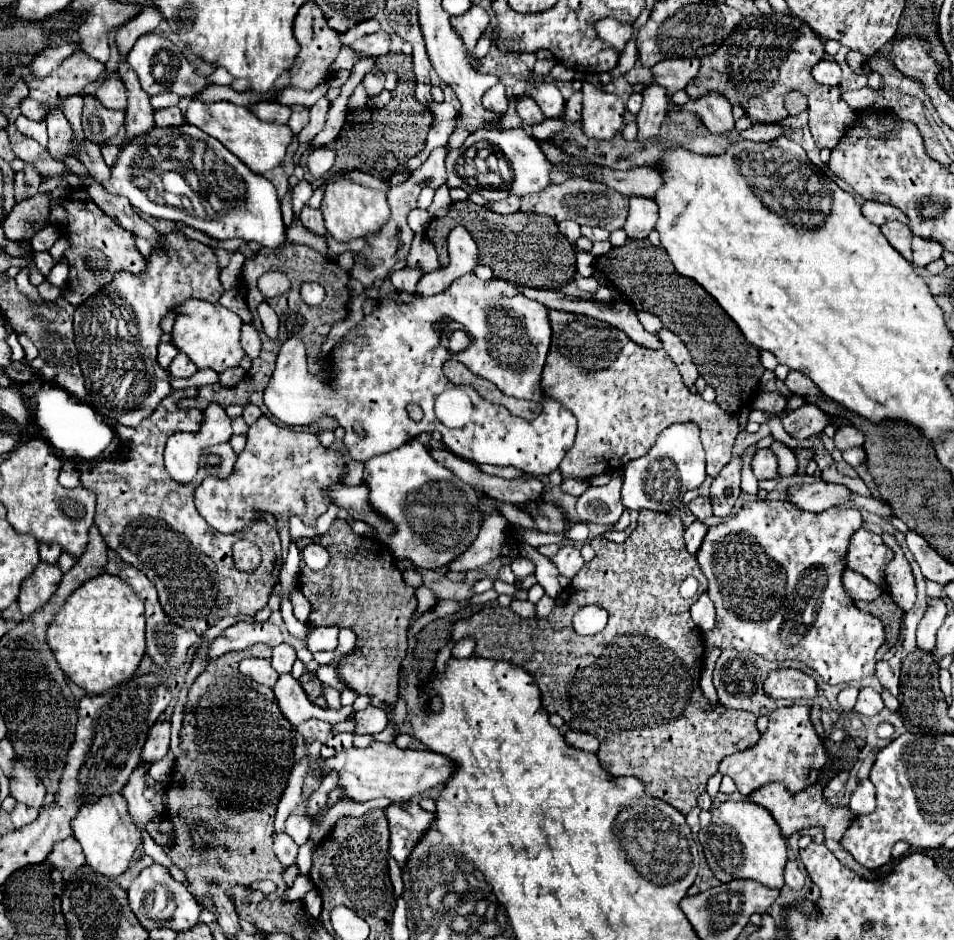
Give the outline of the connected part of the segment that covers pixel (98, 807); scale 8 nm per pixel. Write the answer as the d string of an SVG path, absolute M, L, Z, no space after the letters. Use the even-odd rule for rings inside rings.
M121 793L105 795L93 805L83 805L79 809L77 817L73 819L71 829L73 829L73 837L77 837L83 847L87 865L105 877L117 877L117 875L125 873L129 867L129 861L133 857L133 851L141 841L141 833L133 825L131 817L127 813L127 803Z

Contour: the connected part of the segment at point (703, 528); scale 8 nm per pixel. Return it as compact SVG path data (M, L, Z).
M693 521L693 523L685 529L685 543L687 543L687 547L693 551L693 555L695 555L695 551L699 549L701 539L703 539L703 535L706 535L707 531L708 527L701 521Z

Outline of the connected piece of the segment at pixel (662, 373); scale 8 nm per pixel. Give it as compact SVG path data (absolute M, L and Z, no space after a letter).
M549 311L549 321L551 321L553 337L551 337L547 363L543 367L541 387L547 399L555 399L575 415L579 427L575 445L567 451L565 459L559 465L563 479L591 479L601 473L617 473L629 461L639 459L639 455L645 455L665 427L673 423L685 423L685 421L693 421L701 429L701 443L707 455L709 477L715 477L721 471L721 467L731 461L731 447L739 431L737 417L725 413L719 405L715 403L709 405L703 401L703 397L693 395L683 385L683 379L675 363L669 359L669 355L663 349L653 351L653 349L639 347L617 327L611 327L609 323L585 315Z

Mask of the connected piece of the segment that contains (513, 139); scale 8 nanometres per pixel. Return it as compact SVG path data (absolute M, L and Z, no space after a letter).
M477 129L475 133L471 133L465 140L465 143L460 148L460 152L464 153L471 146L481 143L481 141L487 141L492 145L497 145L505 159L511 163L511 169L513 169L513 183L509 189L487 189L487 191L477 191L488 201L499 201L499 199L505 199L507 195L517 195L517 197L523 197L523 195L529 195L529 193L539 193L543 191L545 187L551 185L551 173L553 173L553 165L547 161L547 157L543 155L543 151L539 149L537 141L533 137L529 137L523 129L503 129L503 131L485 131L485 129Z

